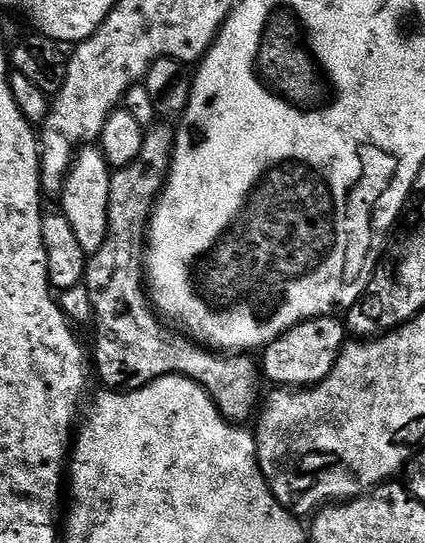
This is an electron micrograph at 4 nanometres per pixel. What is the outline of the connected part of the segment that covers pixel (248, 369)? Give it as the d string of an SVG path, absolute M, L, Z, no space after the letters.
M161 124L149 127L140 156L126 166L117 167L110 175L108 232L101 248L89 255L84 279L85 289L90 289L94 318L98 321L92 358L96 363L97 377L99 374L106 385L103 387L111 391L144 386L168 374L183 374L210 393L225 418L242 424L260 406L258 366L253 362L253 357L245 354L216 355L215 351L195 342L185 333L173 334L162 327L162 320L148 297L148 281L144 273L148 227L162 187L170 176L175 137L171 127L170 130Z

